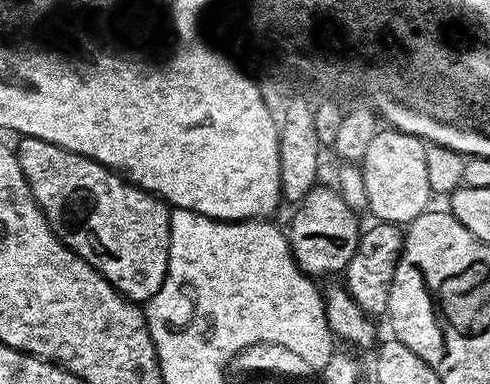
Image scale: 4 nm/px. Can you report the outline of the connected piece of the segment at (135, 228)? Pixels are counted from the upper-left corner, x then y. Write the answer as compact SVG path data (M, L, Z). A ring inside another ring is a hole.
M23 136L19 141L22 142L16 145L16 152L20 171L24 171L24 179L40 211L50 222L52 231L70 250L80 255L80 259L84 259L96 272L104 275L107 283L123 297L135 303L149 301L152 295L156 295L156 291L160 291L168 271L170 209L166 202L161 197L138 188L125 176L90 157L73 153L44 139Z

